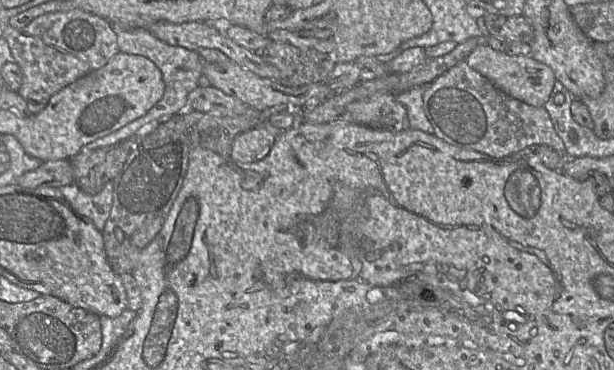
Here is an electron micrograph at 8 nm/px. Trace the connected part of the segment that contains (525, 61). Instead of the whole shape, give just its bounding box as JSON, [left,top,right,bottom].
[465,42,556,107]

